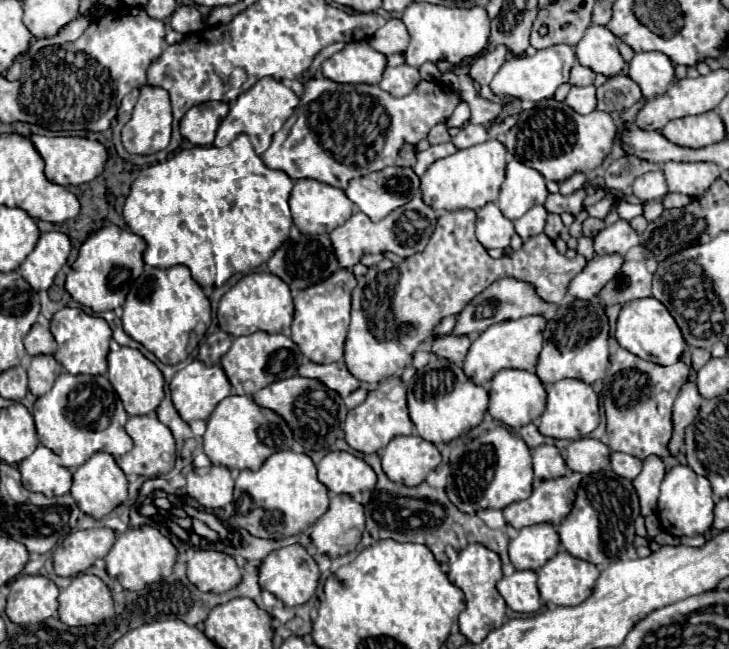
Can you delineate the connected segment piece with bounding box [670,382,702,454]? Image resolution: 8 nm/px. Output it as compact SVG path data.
M686 382L682 388L680 388L680 394L674 402L674 436L670 440L670 452L672 454L678 454L680 446L684 444L684 428L698 416L698 410L700 410L700 402L702 402L702 396L696 388L694 382Z

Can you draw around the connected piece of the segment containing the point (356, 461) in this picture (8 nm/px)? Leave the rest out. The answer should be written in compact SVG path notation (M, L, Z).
M328 452L318 462L318 480L336 494L358 494L376 486L374 470L350 452Z

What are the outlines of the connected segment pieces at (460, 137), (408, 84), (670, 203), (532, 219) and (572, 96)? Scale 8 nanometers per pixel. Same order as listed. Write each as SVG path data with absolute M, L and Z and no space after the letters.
M466 124L464 128L460 128L454 136L452 136L452 144L456 148L470 148L474 144L486 142L488 140L488 132L484 126L476 126L476 124Z
M402 64L396 68L386 68L382 80L380 80L380 88L390 92L392 96L406 96L408 92L412 92L416 88L416 84L420 82L420 74L416 68Z
M668 194L666 198L662 198L662 202L664 202L666 208L680 208L684 204L690 204L692 198L684 196L684 194Z
M534 206L530 208L522 218L514 220L514 228L516 228L516 234L526 240L526 238L532 238L532 236L538 236L544 232L544 224L546 224L546 208L544 206Z
M572 86L564 102L580 114L590 114L596 108L596 88L594 86L582 86L582 88Z

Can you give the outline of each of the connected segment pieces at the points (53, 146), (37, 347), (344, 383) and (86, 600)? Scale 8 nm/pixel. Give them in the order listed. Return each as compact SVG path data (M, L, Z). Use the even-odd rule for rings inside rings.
M32 136L32 142L40 156L46 162L46 178L60 184L60 186L70 186L70 184L84 184L94 180L106 164L108 152L106 148L88 138L76 138L76 136Z
M38 322L32 326L32 330L28 332L28 336L24 338L24 346L26 346L26 352L28 352L30 356L54 354L56 348L58 348L52 332L50 332L46 326L38 324Z
M304 362L298 368L300 376L308 376L308 378L316 378L322 384L326 384L328 388L336 390L342 398L346 398L348 394L352 394L354 390L360 388L360 382L348 372L346 366L340 364L316 364L316 362Z
M78 574L58 596L60 620L68 626L90 626L114 616L108 586L92 574Z

